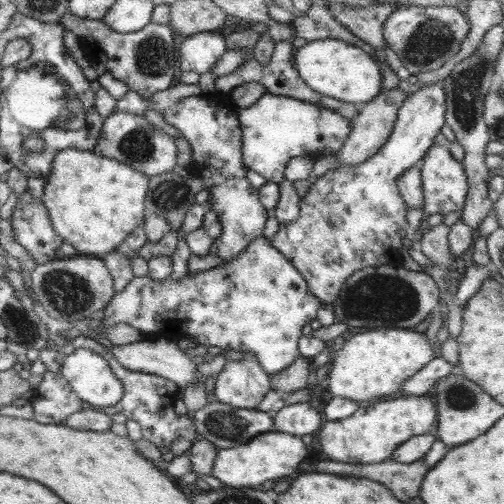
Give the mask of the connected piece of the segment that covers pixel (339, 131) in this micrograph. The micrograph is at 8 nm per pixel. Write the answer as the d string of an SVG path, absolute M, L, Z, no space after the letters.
M269 92L250 107L239 109L238 122L244 164L249 170L258 172L260 176L276 184L284 179L283 171L291 158L307 156L318 160L320 150L326 147L332 149L332 154L336 154L351 129L351 123L330 108Z

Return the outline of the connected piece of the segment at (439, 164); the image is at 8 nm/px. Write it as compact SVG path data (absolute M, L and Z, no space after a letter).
M432 144L428 148L420 168L421 188L423 189L424 214L450 214L460 212L466 204L469 186L464 167L454 159L449 147Z

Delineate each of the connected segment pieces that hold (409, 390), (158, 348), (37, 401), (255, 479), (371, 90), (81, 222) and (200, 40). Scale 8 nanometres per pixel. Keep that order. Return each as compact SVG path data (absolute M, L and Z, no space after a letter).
M442 356L434 357L426 366L418 370L414 376L410 376L399 392L424 397L441 378L448 376L448 374L460 374L460 369Z
M156 337L156 341L138 341L127 345L112 345L108 347L110 354L120 361L120 364L124 368L128 368L133 371L140 371L141 373L155 374L167 379L170 379L177 385L178 389L191 386L196 381L207 380L209 376L216 376L228 361L224 352L220 352L210 362L205 362L201 359L200 364L195 364L194 359L188 358L186 354L178 347L177 341L168 339L166 337Z
M40 350L39 359L44 362L46 371L38 388L31 391L28 400L34 407L34 421L43 424L62 425L74 412L91 410L93 407L77 397L61 373L65 355L56 350Z
M271 431L258 434L252 441L236 445L234 448L220 449L214 460L211 475L218 478L224 487L254 489L266 480L290 476L305 457L306 445L300 437Z
M325 38L308 41L302 48L296 48L294 67L306 84L318 94L344 102L368 102L382 90L382 70L366 52L342 40Z
M66 148L52 160L41 198L52 226L65 242L83 256L108 254L146 219L144 200L149 176L92 150Z
M213 31L196 33L186 37L186 40L180 44L181 70L193 70L198 74L210 71L215 63L227 52L225 41L225 37L220 32Z

